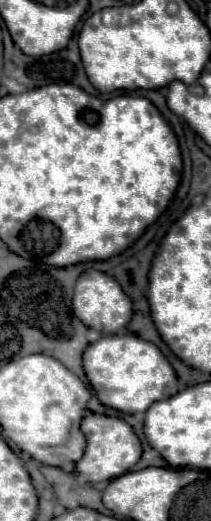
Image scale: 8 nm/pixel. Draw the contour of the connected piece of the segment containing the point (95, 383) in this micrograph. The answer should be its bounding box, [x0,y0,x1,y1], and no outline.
[83,333,179,413]

